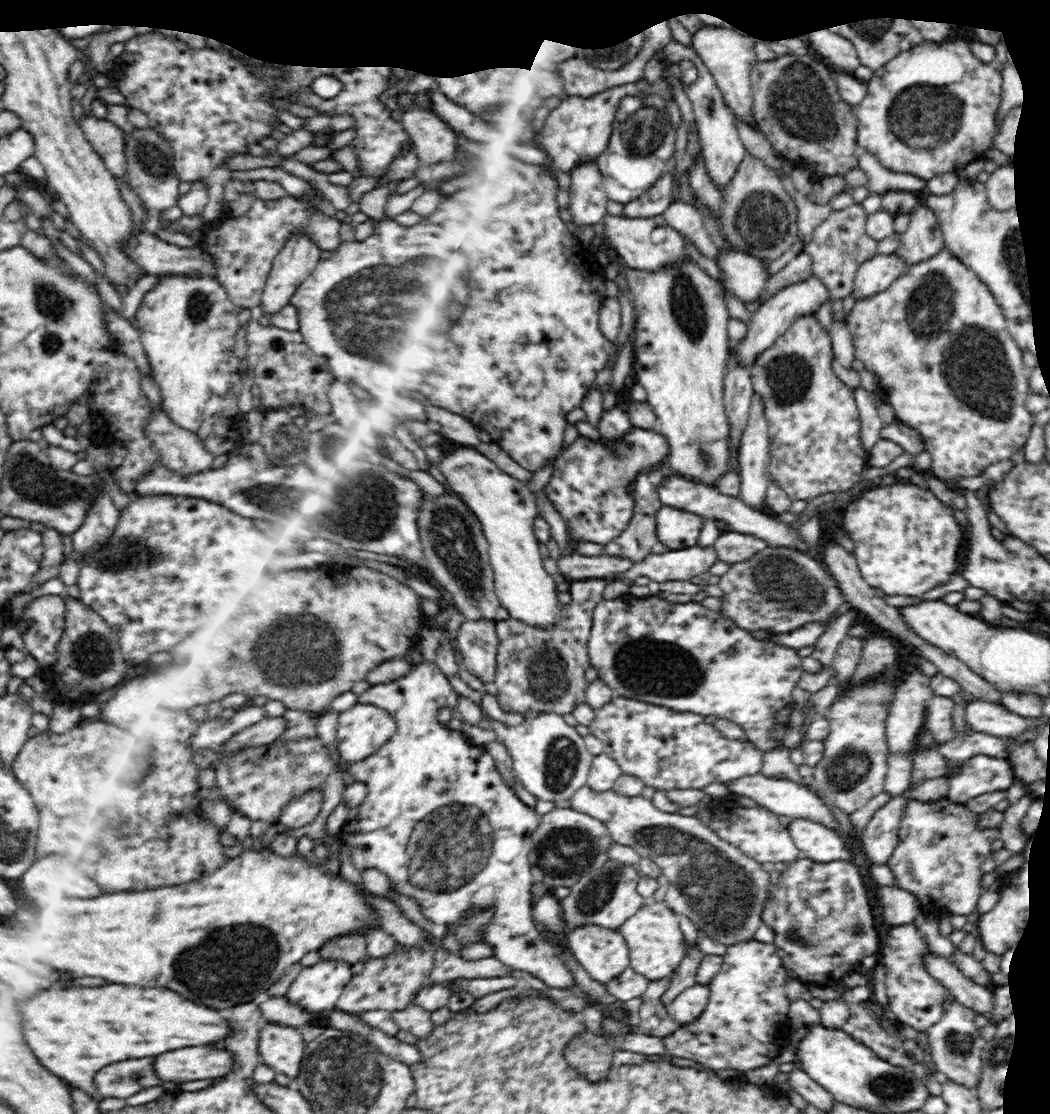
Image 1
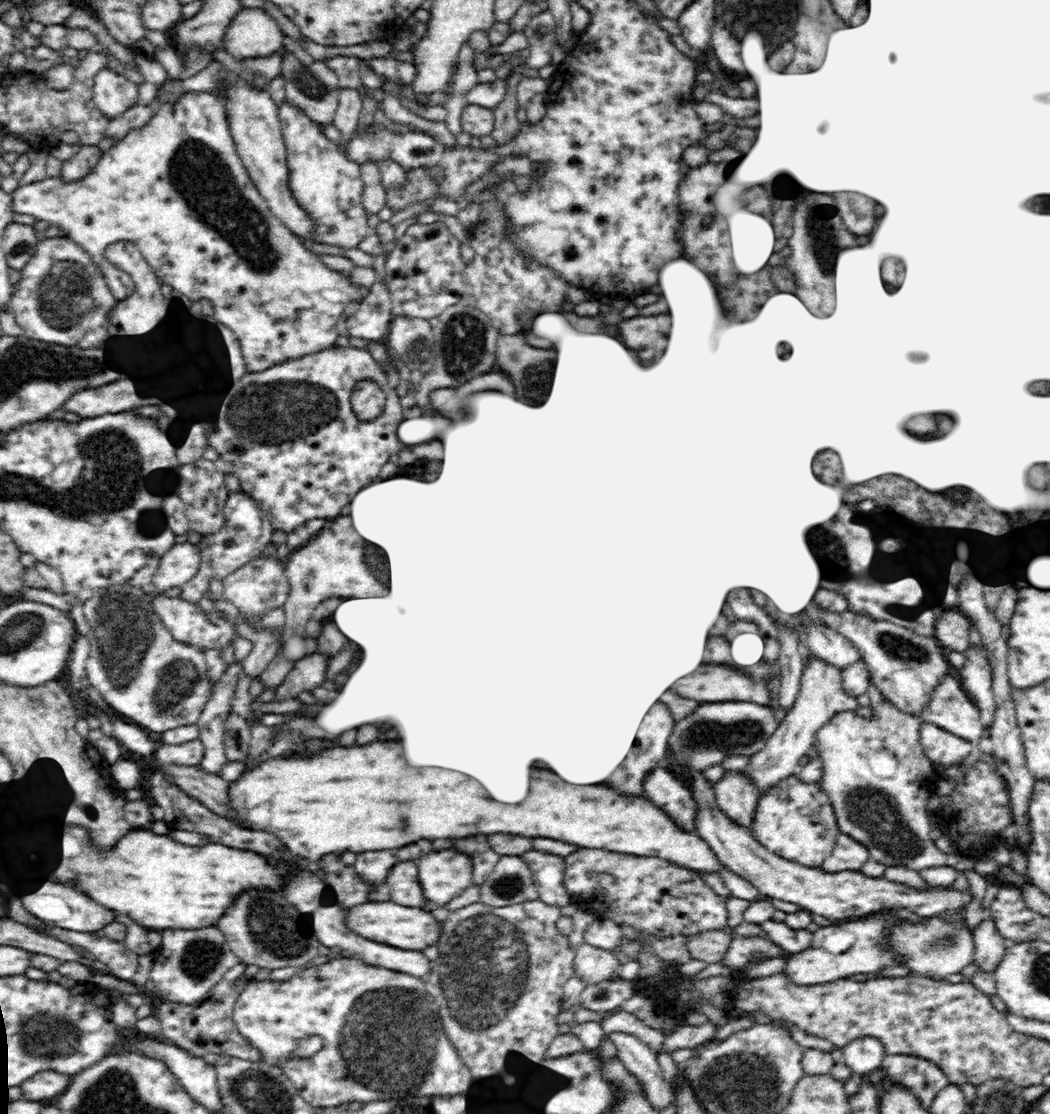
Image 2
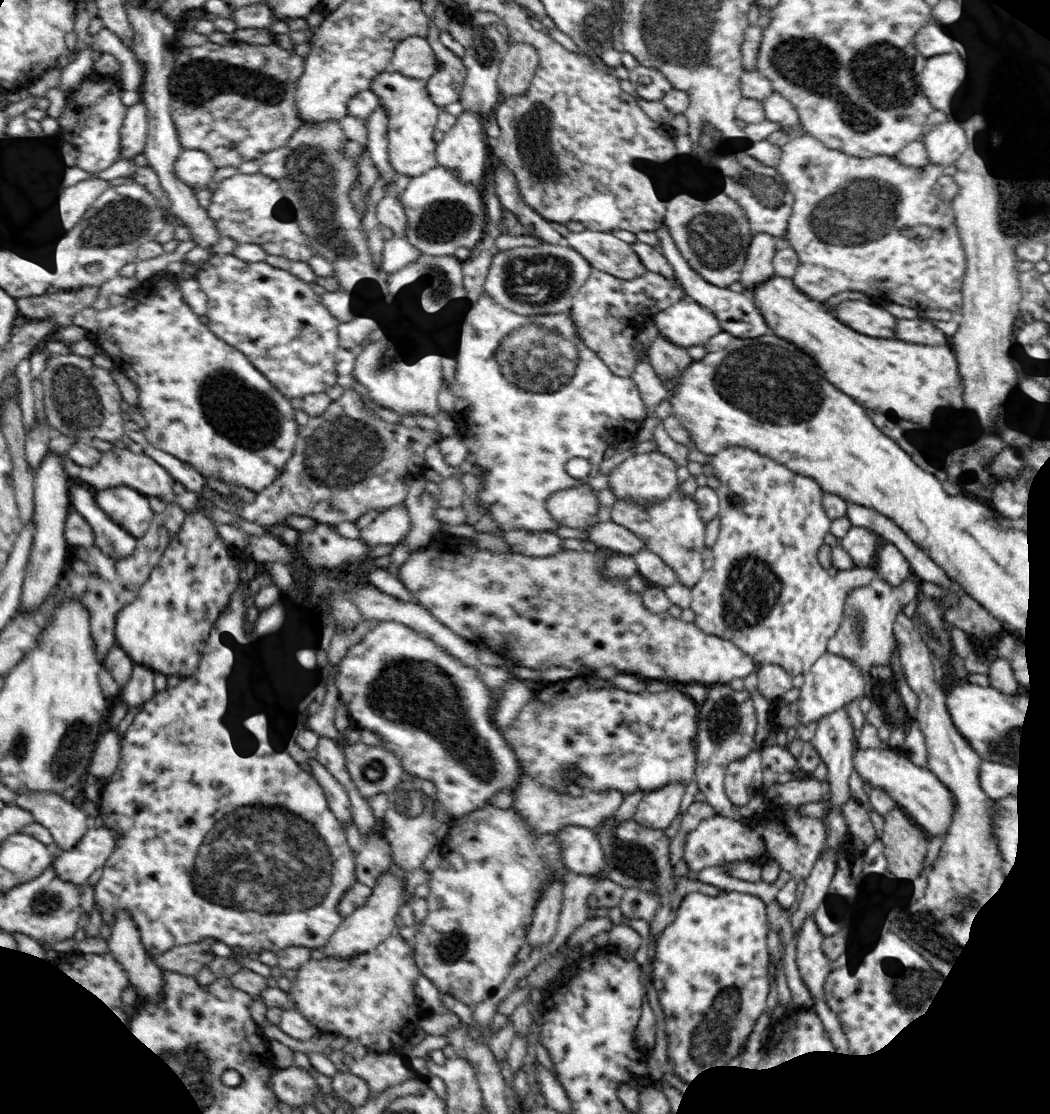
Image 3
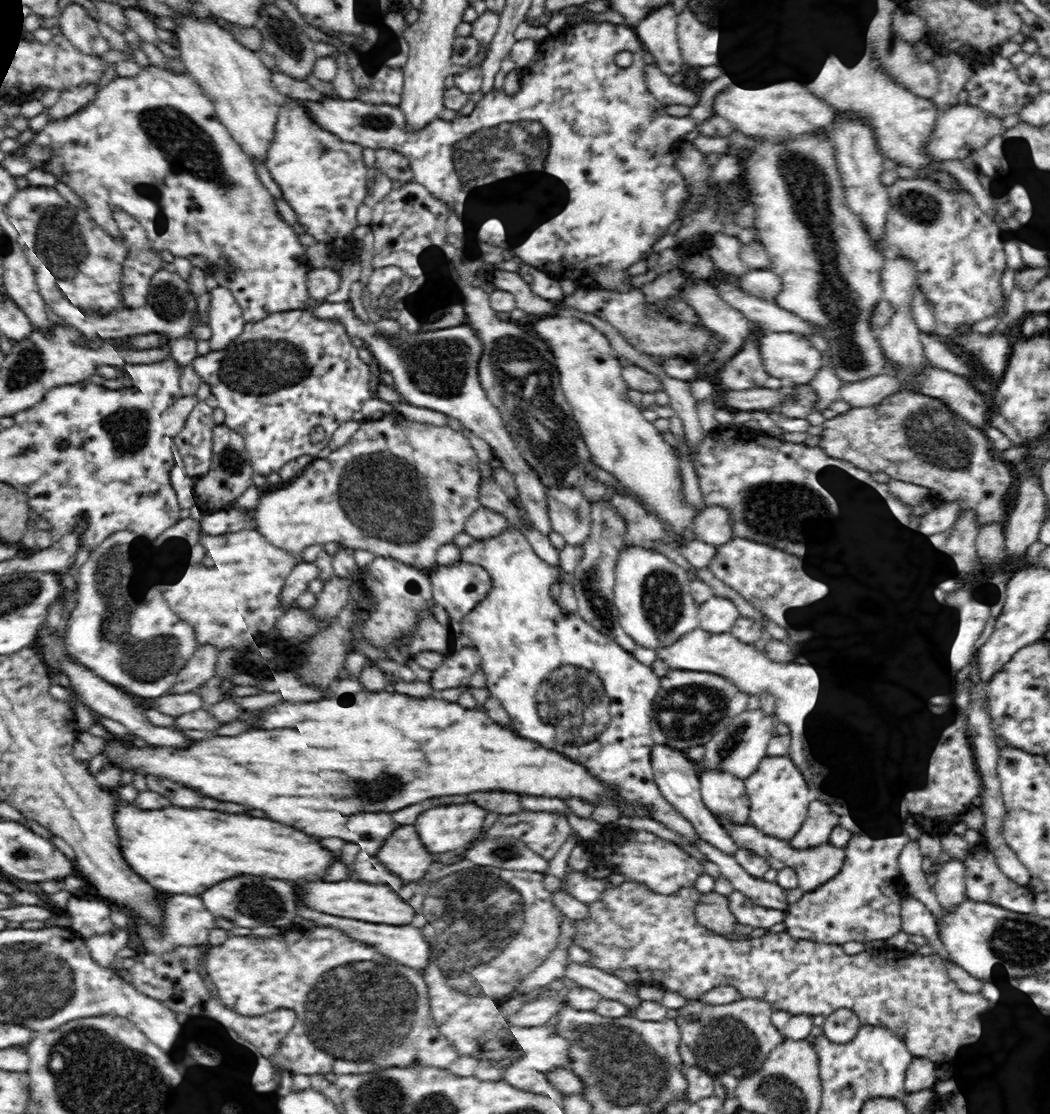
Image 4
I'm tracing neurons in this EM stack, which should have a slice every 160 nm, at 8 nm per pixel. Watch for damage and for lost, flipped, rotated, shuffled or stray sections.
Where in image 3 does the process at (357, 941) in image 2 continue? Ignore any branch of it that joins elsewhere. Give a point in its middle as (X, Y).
(683, 12)

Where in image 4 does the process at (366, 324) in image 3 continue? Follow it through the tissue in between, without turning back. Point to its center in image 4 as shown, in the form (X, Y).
(717, 616)

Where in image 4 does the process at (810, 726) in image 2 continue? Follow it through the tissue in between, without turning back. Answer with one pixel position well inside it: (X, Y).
(738, 749)

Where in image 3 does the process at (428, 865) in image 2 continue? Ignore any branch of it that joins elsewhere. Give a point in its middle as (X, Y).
(687, 324)

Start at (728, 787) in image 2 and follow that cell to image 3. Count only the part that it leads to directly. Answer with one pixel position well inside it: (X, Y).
(462, 151)

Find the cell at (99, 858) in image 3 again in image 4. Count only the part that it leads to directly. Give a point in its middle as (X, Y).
(657, 32)

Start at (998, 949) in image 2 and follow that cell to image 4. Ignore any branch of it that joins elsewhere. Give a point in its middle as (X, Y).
(951, 883)

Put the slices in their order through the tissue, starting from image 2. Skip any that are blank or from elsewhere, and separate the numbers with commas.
2, 4, 1, 3

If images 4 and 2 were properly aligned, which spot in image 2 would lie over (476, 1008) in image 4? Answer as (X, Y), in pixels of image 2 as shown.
(486, 1028)

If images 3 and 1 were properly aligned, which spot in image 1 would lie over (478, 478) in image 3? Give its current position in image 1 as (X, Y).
(446, 714)

